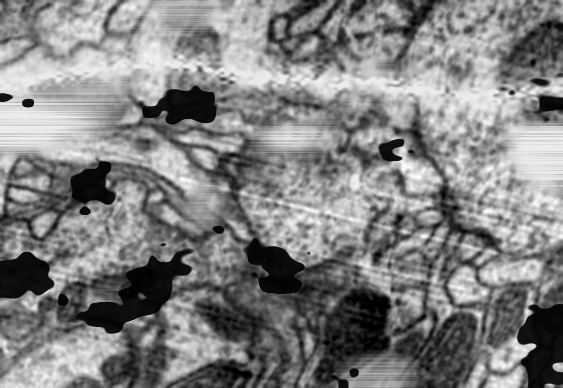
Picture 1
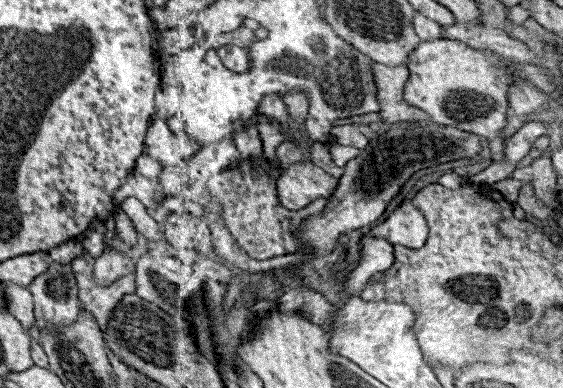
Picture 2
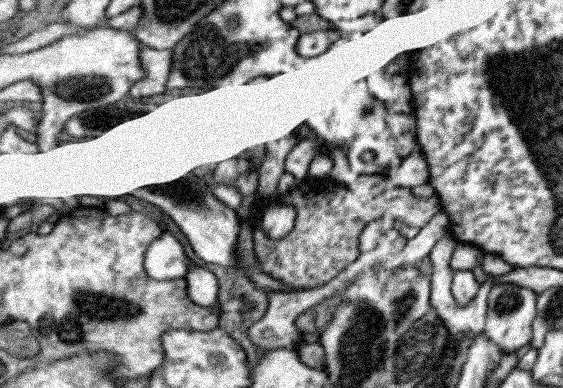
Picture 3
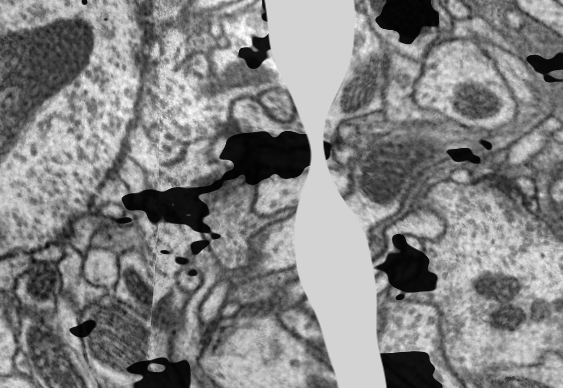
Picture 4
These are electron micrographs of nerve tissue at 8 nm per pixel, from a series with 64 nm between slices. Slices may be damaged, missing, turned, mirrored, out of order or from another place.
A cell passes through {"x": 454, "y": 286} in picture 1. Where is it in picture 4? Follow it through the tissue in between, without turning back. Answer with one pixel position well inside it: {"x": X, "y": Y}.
{"x": 100, "y": 268}

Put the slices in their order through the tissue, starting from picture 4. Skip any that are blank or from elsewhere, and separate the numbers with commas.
4, 2, 3, 1

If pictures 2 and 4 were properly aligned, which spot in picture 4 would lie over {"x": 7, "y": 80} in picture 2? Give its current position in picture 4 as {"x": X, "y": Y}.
{"x": 3, "y": 81}

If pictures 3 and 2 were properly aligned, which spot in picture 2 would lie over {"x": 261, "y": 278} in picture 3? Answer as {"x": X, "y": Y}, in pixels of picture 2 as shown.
{"x": 315, "y": 243}

